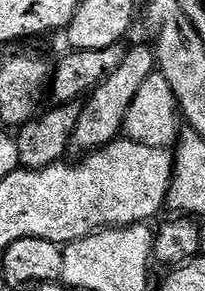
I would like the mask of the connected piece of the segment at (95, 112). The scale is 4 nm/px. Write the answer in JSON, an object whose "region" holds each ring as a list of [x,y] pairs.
{"region":[[[150,45],[131,46],[127,51],[125,60],[103,83],[91,91],[86,102],[82,105],[77,128],[73,131],[70,153],[75,156],[86,156],[94,150],[100,150],[116,141],[123,134],[123,125],[129,112],[129,104],[137,100],[137,92],[141,92],[141,84],[149,80],[149,76],[156,73],[157,63],[155,51]]]}

